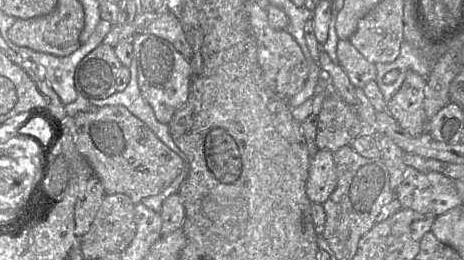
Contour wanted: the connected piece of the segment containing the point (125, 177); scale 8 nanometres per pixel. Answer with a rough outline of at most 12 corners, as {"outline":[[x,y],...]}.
{"outline":[[122,105],[81,111],[74,143],[134,204],[184,160]]}

